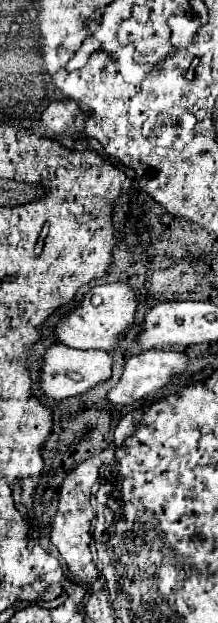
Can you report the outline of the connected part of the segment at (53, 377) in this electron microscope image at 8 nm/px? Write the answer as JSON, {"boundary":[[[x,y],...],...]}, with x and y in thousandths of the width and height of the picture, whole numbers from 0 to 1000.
{"boundary":[[[239,551],[239,554],[211,557],[211,567],[193,573],[183,624],[211,637],[275,644],[275,640],[303,640],[303,637],[394,631],[440,615],[486,612],[505,605],[505,599],[514,599],[514,573],[486,563],[459,563],[459,560],[358,563],[358,560],[303,557],[284,551]]]}

